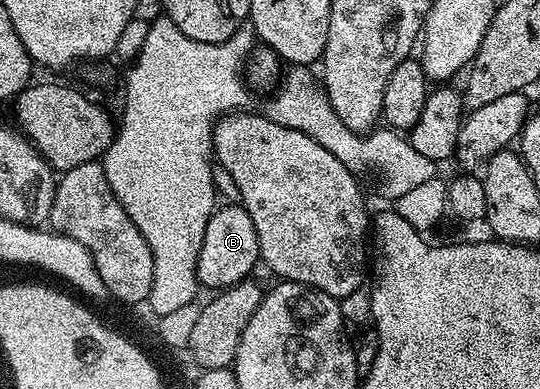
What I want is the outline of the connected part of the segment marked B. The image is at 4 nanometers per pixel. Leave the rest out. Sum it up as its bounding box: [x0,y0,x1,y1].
[196,204,259,292]

